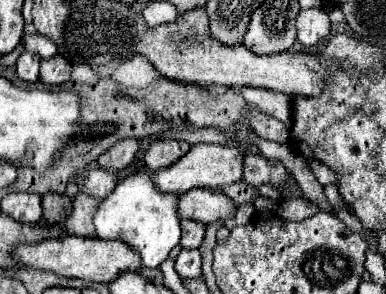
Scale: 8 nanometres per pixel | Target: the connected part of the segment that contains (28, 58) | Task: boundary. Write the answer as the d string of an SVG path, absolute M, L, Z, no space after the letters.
M24 50L16 62L16 72L22 80L26 82L36 82L38 80L38 68L40 68L40 58L34 52Z

